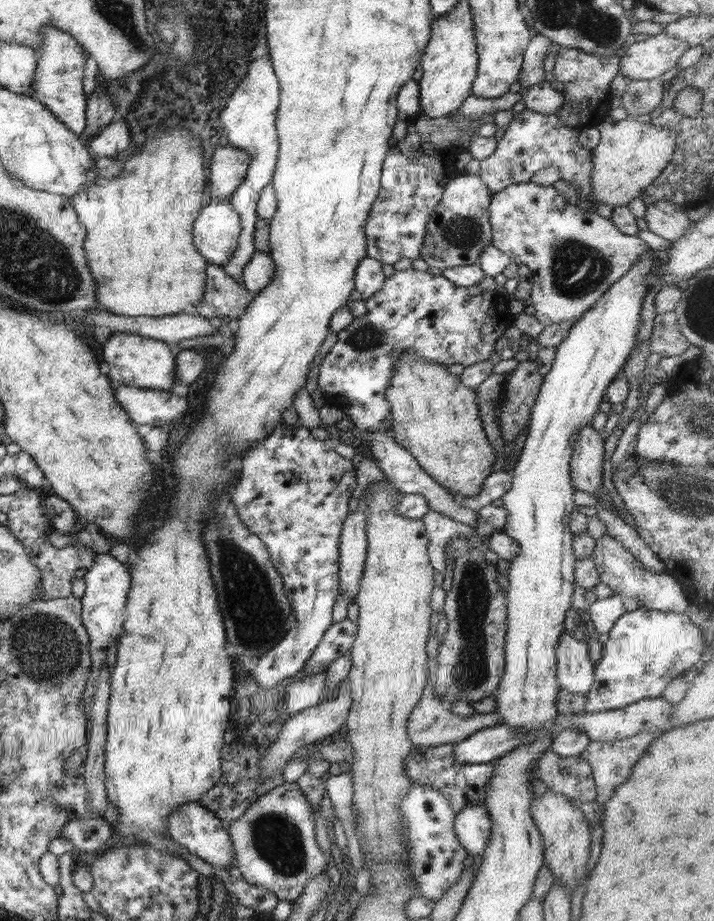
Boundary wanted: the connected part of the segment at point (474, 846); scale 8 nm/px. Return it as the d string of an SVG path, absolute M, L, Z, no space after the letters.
M484 803L466 806L457 813L454 821L454 834L466 852L475 858L480 857L490 839L492 819Z

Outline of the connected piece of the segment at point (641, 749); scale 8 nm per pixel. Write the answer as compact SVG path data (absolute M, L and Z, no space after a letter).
M647 730L641 732L636 736L630 736L624 740L616 740L612 742L598 742L590 741L584 752L580 756L584 757L588 764L590 764L593 772L594 784L596 784L598 797L596 803L599 806L606 804L612 797L614 789L622 785L630 777L630 772L634 764L642 758L650 743L658 738L664 730Z

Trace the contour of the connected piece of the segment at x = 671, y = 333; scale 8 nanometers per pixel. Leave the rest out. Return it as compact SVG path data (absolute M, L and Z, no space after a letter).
M674 311L658 314L654 320L653 334L650 339L650 352L663 357L681 356L692 346L677 325Z

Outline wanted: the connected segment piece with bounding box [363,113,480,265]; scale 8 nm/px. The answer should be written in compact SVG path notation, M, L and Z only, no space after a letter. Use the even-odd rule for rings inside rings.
M450 113L449 115L444 115L443 117L429 117L428 115L419 114L414 119L411 119L407 122L407 133L405 137L399 140L393 147L388 149L386 153L385 159L383 160L383 167L381 170L381 187L380 192L376 200L372 203L372 208L369 210L368 216L365 218L365 235L367 240L367 256L377 260L384 264L393 265L398 260L402 260L402 258L410 258L410 260L416 260L417 258L421 258L421 248L426 236L427 224L429 223L431 214L433 214L434 209L438 206L440 199L442 198L445 186L452 180L452 178L456 177L458 173L454 169L453 161L455 159L456 151L458 150L457 140L463 135L463 130L467 130L467 128L473 128L475 125L479 125L480 121L465 119L464 117L457 117L456 115ZM441 148L447 148L448 152L440 153L439 150Z

